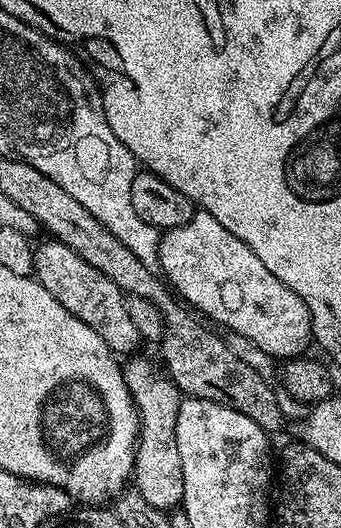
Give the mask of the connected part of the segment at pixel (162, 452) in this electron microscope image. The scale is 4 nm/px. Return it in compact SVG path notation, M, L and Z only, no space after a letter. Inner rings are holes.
M129 358L123 364L124 380L136 406L140 419L140 434L136 436L136 460L134 461L134 489L154 505L154 509L171 512L184 502L184 478L182 457L178 453L178 409L182 392L159 366L148 359Z

